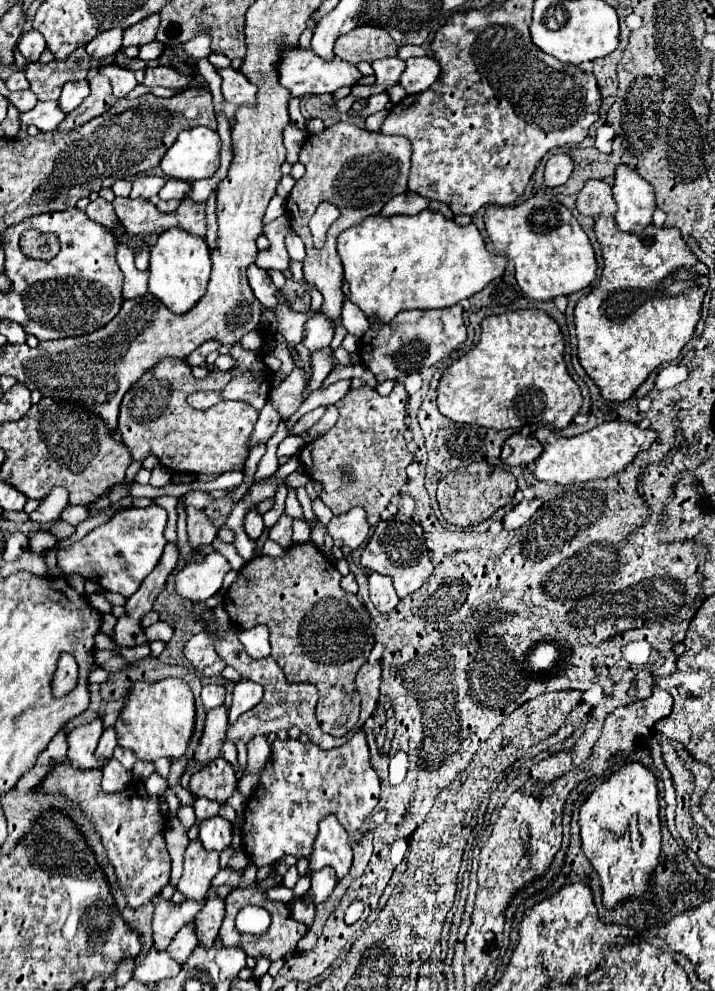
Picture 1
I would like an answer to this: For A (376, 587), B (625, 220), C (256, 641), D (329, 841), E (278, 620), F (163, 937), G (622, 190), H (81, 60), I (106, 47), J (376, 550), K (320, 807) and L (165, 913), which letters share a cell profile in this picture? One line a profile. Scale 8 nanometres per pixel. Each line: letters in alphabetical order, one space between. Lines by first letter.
A
B G
C
D
E
F L
H
I
J
K

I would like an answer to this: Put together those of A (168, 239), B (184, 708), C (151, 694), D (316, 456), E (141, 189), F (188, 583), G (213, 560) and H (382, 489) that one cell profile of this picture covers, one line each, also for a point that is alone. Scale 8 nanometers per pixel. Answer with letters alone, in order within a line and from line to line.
A
B C
D H
E
F G

